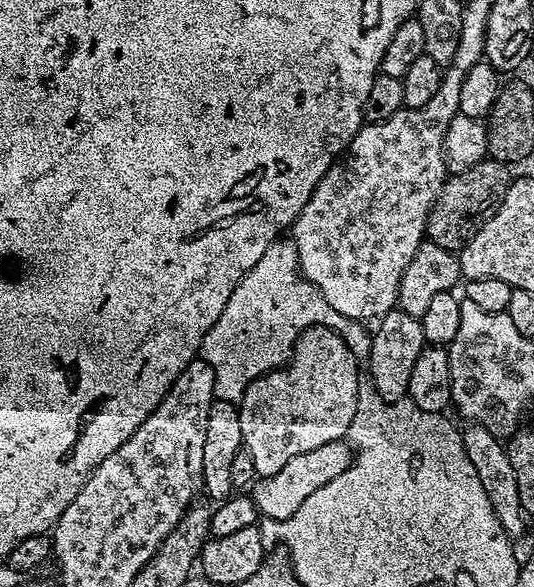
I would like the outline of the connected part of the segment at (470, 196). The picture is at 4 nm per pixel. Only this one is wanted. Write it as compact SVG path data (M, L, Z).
M487 158L468 170L453 173L442 185L440 194L428 214L425 239L436 246L444 246L444 250L449 252L461 253L504 198L512 179L510 172L507 165Z

